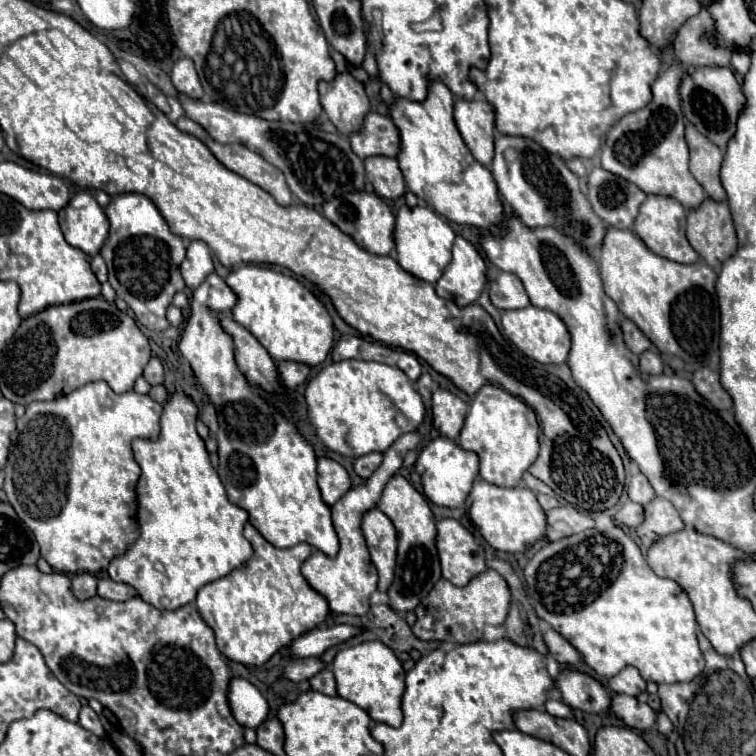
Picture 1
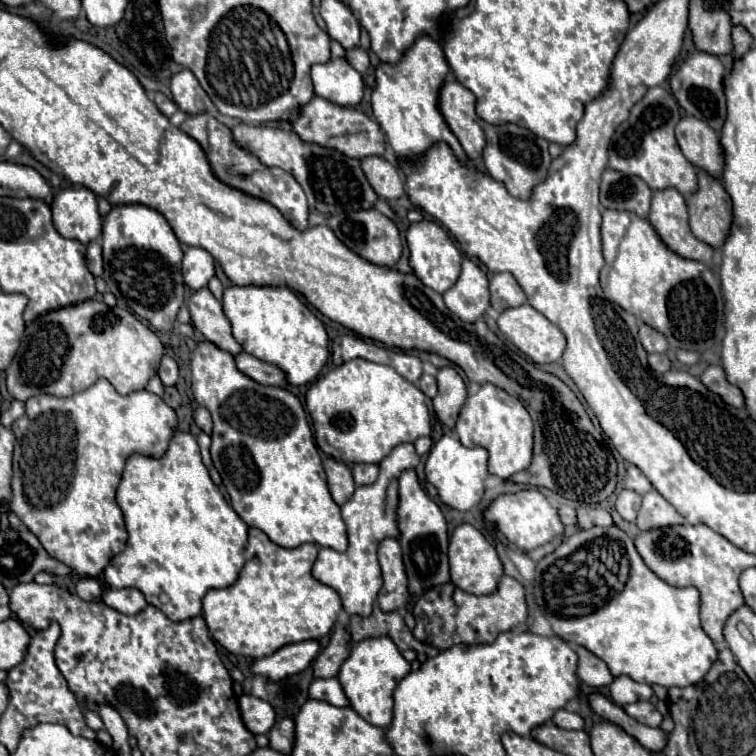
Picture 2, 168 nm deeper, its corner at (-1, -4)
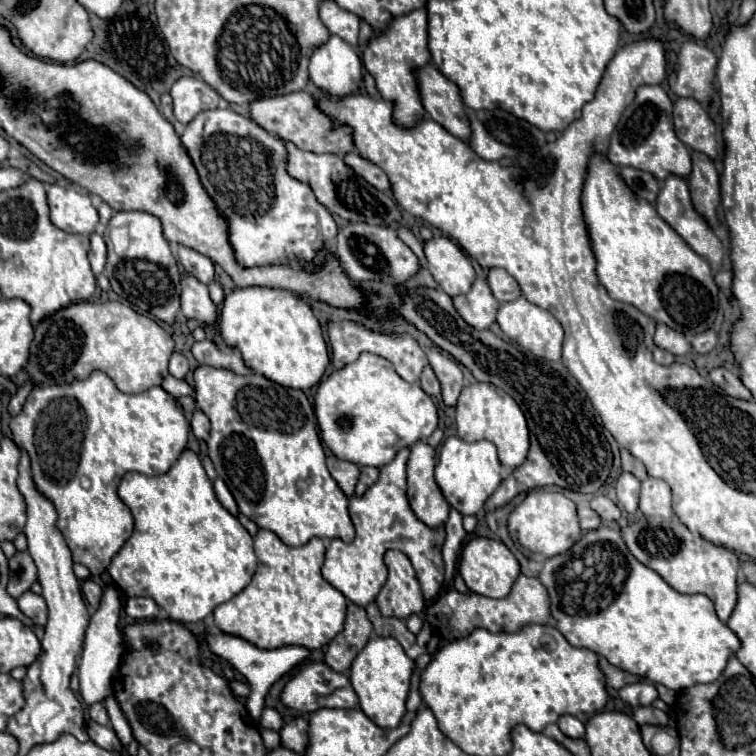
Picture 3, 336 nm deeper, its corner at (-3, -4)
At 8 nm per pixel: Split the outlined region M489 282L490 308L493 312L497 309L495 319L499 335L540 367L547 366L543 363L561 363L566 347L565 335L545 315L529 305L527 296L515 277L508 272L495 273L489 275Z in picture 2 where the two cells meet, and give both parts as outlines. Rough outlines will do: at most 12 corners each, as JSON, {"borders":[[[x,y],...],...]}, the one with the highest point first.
{"borders":[[[508,272],[489,275],[490,308],[500,314],[527,296]],[[528,302],[495,319],[532,362],[561,363],[565,335]]]}

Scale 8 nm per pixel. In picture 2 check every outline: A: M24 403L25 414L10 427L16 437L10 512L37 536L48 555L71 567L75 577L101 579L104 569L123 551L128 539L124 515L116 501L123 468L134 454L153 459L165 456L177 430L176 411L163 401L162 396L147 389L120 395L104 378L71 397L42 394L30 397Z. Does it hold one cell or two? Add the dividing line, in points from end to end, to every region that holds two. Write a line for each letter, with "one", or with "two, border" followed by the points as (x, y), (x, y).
A: one

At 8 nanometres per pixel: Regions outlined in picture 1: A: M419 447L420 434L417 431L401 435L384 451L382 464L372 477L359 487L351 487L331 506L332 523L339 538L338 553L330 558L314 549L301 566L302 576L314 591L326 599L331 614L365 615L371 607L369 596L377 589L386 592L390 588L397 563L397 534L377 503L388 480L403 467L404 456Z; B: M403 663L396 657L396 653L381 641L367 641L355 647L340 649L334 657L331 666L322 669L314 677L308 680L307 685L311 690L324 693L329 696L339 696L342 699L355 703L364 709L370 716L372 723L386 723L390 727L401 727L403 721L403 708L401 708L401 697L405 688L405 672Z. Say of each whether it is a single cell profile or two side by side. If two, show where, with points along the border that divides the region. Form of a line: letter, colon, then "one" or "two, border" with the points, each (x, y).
A: two, border (376, 506), (372, 506), (362, 515), (360, 528), (370, 560), (377, 574), (377, 588)
B: two, border (330, 667), (334, 681), (337, 695)

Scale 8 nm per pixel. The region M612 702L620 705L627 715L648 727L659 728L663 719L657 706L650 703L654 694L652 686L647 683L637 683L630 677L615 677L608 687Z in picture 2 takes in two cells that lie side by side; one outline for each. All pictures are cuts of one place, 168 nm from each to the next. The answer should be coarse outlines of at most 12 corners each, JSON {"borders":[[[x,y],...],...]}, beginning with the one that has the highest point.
{"borders":[[[626,676],[615,677],[608,688],[612,702],[621,708],[649,701],[651,685]],[[638,701],[622,707],[627,715],[648,727],[663,719],[657,706]]]}

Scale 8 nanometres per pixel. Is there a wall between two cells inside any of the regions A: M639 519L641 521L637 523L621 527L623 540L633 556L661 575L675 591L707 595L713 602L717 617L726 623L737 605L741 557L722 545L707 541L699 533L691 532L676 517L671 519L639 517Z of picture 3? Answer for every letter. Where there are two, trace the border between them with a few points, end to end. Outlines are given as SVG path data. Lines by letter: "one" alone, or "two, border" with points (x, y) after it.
A: one

